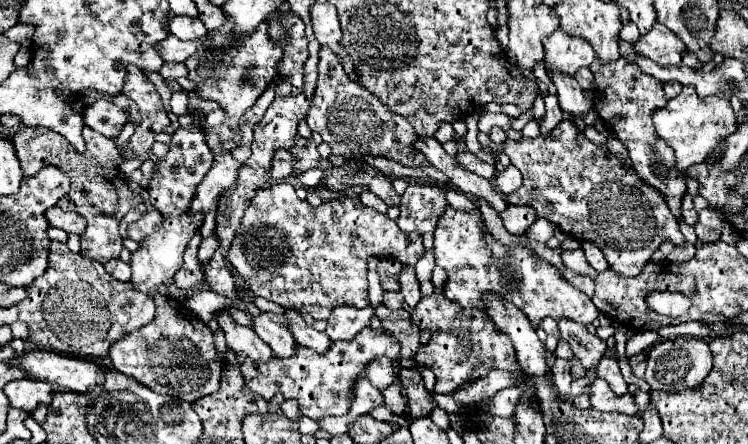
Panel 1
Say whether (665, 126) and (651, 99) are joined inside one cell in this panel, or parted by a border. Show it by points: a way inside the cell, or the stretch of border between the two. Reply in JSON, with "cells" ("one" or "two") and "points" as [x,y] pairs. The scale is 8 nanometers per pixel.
{"cells":"two","points":[[669,101],[665,108],[652,114],[652,120],[660,138],[664,139],[668,146],[674,149],[676,170],[685,173]]}

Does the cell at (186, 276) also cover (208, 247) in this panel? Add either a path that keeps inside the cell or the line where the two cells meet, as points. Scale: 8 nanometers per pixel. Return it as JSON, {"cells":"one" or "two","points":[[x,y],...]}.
{"cells":"two","points":[[203,239],[202,243],[200,244],[197,255],[198,262],[200,263],[200,266],[203,267]]}

